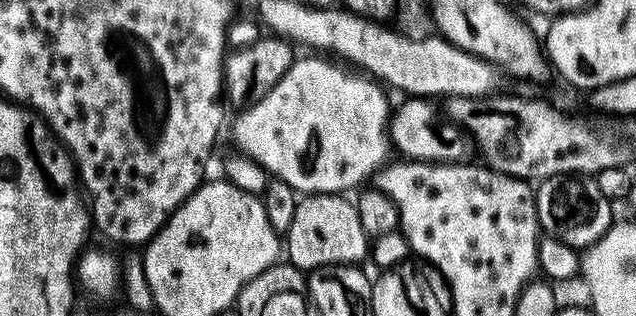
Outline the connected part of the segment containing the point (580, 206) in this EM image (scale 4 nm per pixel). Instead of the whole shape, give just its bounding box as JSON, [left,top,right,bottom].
[535,176,613,249]

